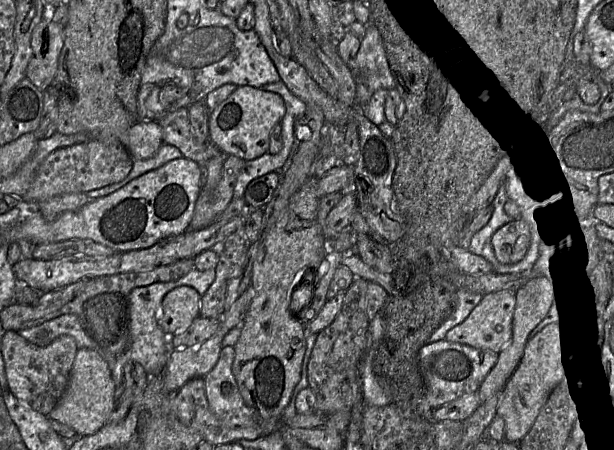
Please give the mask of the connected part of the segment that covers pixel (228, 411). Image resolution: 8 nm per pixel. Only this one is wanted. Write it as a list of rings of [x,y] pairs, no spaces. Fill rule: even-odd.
[[[235,346],[221,349],[215,367],[204,376],[206,397],[211,411],[227,427],[253,424],[254,412],[245,404],[232,372]]]

